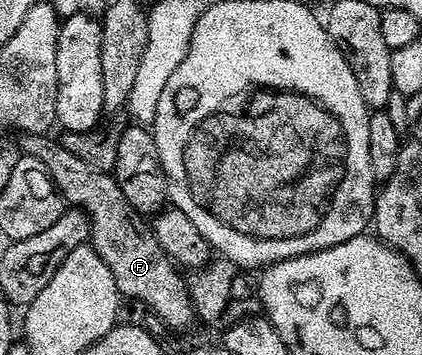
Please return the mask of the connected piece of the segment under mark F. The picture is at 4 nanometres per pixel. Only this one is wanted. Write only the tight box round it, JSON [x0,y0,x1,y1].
[18,133,197,329]

